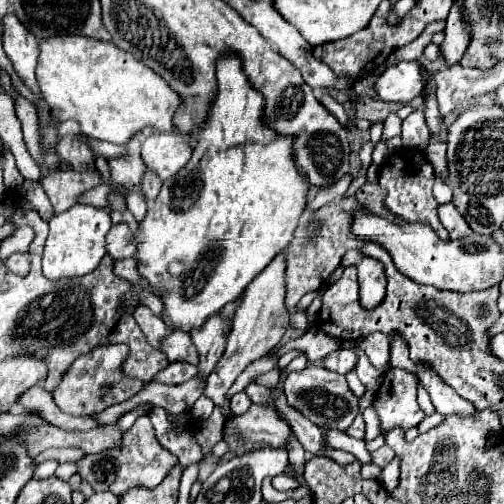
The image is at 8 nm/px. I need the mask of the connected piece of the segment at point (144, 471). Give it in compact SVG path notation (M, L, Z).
M147 416L139 418L133 428L129 428L123 438L119 448L109 448L103 450L101 454L85 454L77 464L77 474L91 484L95 492L113 492L117 496L123 496L129 488L133 486L147 486L153 488L157 486L167 470L177 464L177 458L173 454L163 454L163 448L155 440L155 430L151 426L151 420Z

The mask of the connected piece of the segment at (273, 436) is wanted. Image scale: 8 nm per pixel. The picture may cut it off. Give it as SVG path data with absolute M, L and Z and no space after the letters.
M273 402L267 404L251 404L245 414L231 416L223 424L225 440L241 440L241 442L265 442L271 448L289 450L287 438L295 436L289 422L281 418L281 412Z

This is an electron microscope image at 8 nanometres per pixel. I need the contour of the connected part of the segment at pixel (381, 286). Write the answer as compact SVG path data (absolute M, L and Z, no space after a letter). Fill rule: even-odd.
M349 250L341 262L343 266L355 266L359 270L359 296L363 308L375 308L386 294L387 280L383 264L377 258L365 256L359 250Z

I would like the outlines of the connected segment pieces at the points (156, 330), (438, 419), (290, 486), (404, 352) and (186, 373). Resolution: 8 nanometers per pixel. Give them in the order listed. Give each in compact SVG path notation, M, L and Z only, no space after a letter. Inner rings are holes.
M139 304L139 306L135 308L133 316L135 316L139 328L143 330L143 334L147 336L149 344L151 344L153 348L159 348L157 342L161 342L161 336L167 336L167 332L169 332L167 326L165 326L165 322L163 322L159 316L155 316L155 314L153 314L147 306L143 306L143 304Z
M435 412L435 414L427 416L427 418L417 426L417 430L419 430L419 432L427 432L427 430L431 430L431 428L439 426L443 420L445 420L445 416L443 416L443 414L439 414L439 412Z
M284 474L277 475L272 478L272 485L277 490L293 490L298 488L299 483L293 478Z
M393 336L391 340L393 340L393 344L391 344L391 366L405 368L405 370L409 370L409 372L415 374L415 364L409 358L407 340L403 340L401 336Z
M169 362L165 370L155 374L153 382L165 382L165 384L183 384L195 376L195 366L189 362Z

